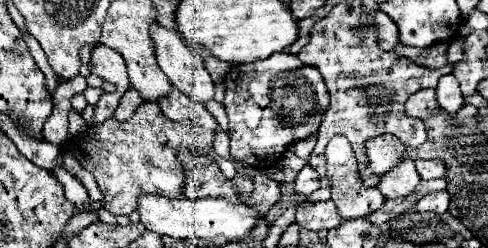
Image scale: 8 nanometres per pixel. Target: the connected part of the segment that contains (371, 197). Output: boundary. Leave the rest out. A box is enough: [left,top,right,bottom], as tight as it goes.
[329,166,385,220]

